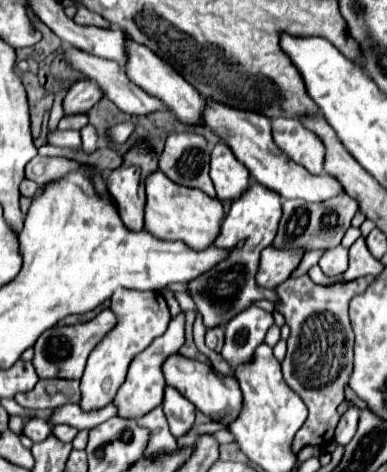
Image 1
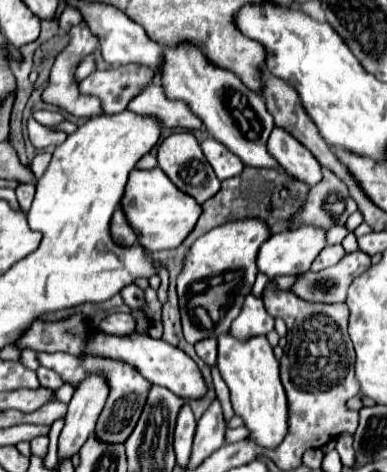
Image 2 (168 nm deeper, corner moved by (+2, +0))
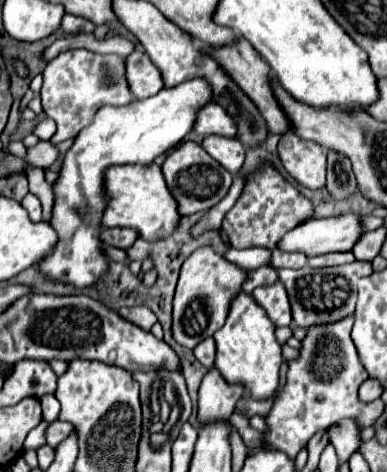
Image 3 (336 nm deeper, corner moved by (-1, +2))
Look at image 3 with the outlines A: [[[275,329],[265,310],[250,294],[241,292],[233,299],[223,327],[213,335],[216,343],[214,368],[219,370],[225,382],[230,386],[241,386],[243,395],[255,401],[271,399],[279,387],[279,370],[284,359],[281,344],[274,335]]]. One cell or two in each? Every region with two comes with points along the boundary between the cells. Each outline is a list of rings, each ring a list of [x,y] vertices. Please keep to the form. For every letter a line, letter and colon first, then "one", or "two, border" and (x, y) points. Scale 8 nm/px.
A: one

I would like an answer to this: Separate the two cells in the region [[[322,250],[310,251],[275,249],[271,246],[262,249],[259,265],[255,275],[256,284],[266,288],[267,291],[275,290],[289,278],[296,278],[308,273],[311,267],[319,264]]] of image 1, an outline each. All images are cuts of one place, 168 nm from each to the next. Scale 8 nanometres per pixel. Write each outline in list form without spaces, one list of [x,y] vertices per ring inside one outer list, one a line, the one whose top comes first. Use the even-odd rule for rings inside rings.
[[[271,246],[262,249],[259,265],[255,275],[256,284],[266,288],[267,291],[275,290],[286,279],[291,278],[292,271],[298,267],[303,250],[275,249]]]
[[[322,250],[310,251],[309,253],[305,253],[302,256],[302,260],[298,267],[292,271],[291,278],[296,278],[298,276],[302,276],[308,273],[311,267],[314,267],[316,264],[319,264],[319,260],[322,257]]]

